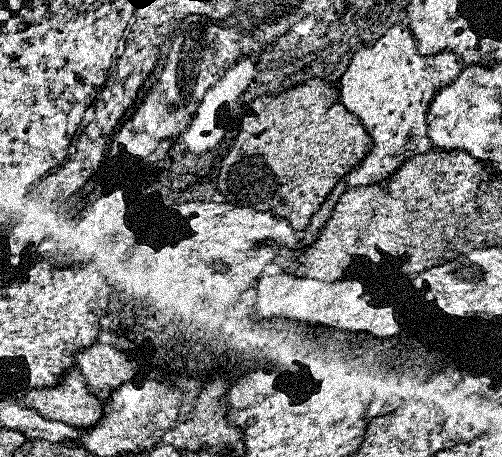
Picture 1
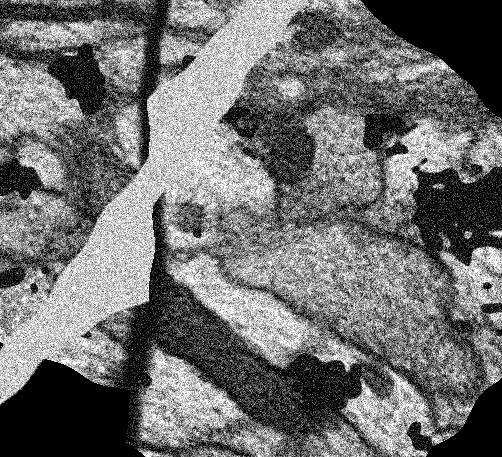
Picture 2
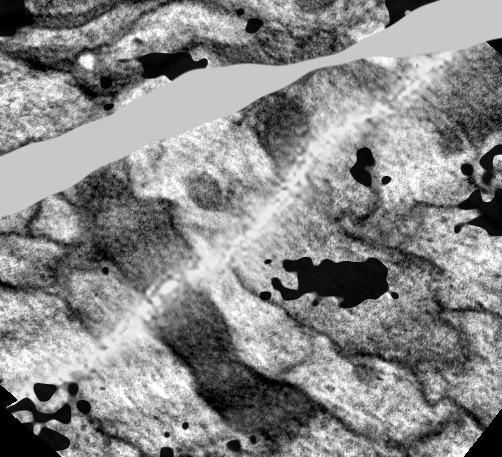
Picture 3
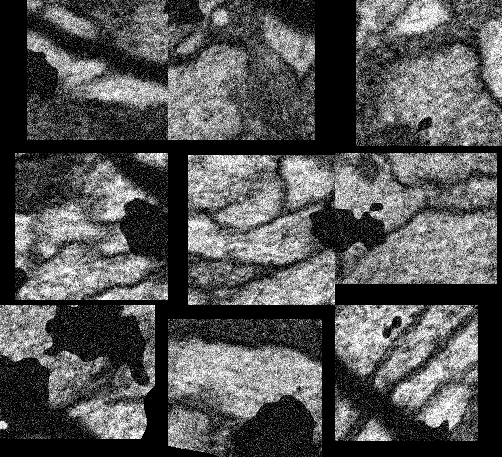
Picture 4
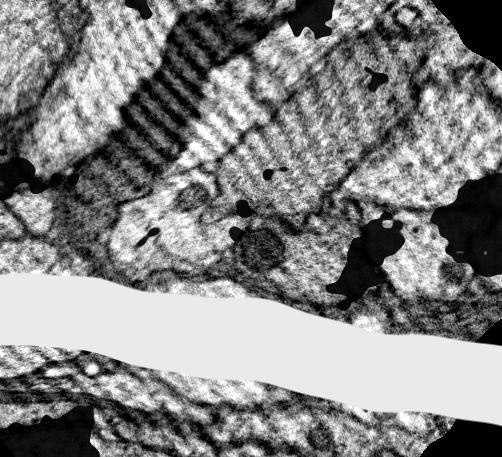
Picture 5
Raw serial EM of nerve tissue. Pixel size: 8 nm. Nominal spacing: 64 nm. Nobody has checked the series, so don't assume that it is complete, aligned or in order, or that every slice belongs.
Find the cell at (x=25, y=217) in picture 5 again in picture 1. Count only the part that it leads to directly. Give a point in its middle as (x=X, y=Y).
(x=100, y=369)

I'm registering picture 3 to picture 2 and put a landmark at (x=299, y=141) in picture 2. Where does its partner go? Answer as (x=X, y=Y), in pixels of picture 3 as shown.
(x=294, y=119)

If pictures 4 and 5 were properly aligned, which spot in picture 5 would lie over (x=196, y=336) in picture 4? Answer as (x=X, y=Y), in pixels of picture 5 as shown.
(x=118, y=123)

